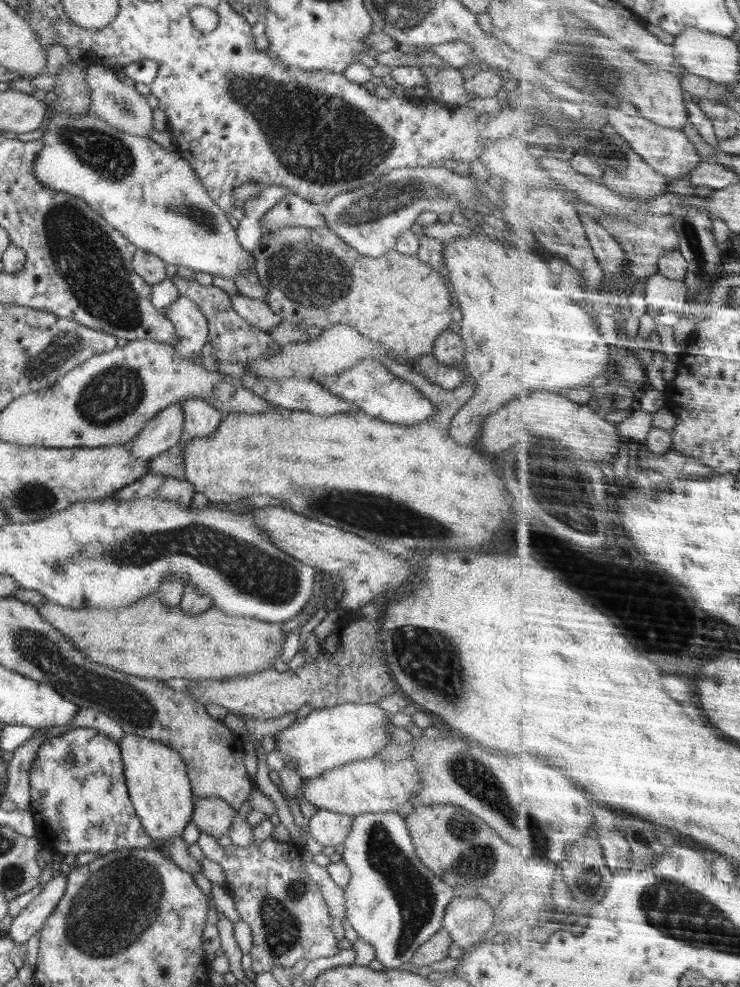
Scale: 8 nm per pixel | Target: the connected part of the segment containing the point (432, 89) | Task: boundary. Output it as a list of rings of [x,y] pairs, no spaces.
[[[421,66],[426,77],[427,88],[431,101],[456,109],[460,106],[469,106],[467,83],[462,77],[462,72],[454,67]]]

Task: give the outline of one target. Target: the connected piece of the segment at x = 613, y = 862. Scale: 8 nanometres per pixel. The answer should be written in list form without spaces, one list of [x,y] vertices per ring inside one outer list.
[[[598,823],[596,832],[600,836],[600,844],[604,848],[604,860],[610,869],[629,869],[631,862],[630,847],[625,839],[625,833],[613,830],[614,828],[603,827]]]

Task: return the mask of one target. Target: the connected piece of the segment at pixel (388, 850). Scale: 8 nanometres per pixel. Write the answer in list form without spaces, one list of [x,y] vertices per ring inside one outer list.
[[[376,812],[360,814],[353,818],[352,830],[348,834],[348,838],[344,842],[344,852],[342,852],[343,862],[349,868],[351,877],[348,884],[343,885],[343,891],[345,892],[346,899],[346,915],[348,915],[348,922],[352,925],[352,928],[357,932],[358,937],[363,938],[372,945],[375,952],[376,960],[379,960],[388,969],[398,969],[402,964],[411,962],[413,954],[418,950],[421,944],[424,944],[433,934],[436,934],[443,926],[443,917],[447,910],[448,904],[457,895],[454,894],[452,887],[448,888],[449,884],[444,884],[444,881],[434,874],[429,868],[426,868],[420,857],[415,853],[415,848],[412,844],[410,833],[405,823],[405,816],[403,813],[396,812]]]

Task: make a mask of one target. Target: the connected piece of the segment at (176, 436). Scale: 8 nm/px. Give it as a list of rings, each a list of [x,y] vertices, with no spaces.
[[[181,403],[170,404],[153,416],[136,438],[125,447],[136,457],[148,460],[178,444],[183,436],[184,417]]]

